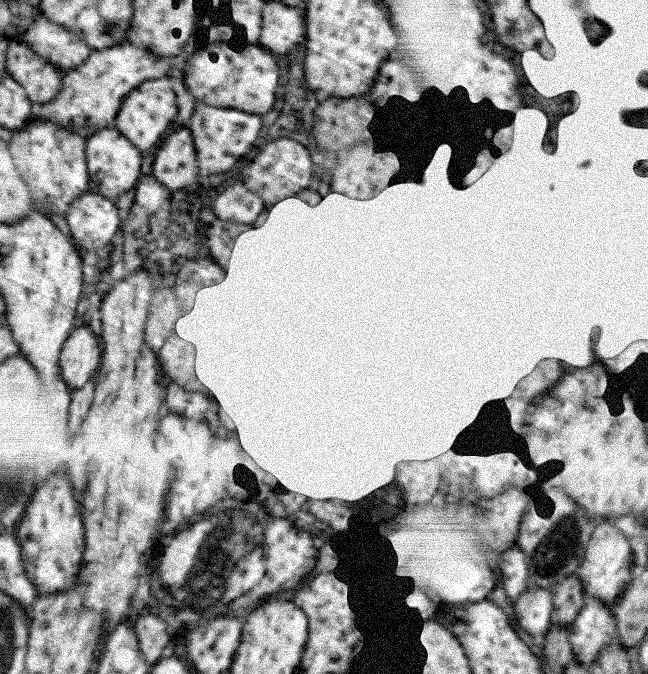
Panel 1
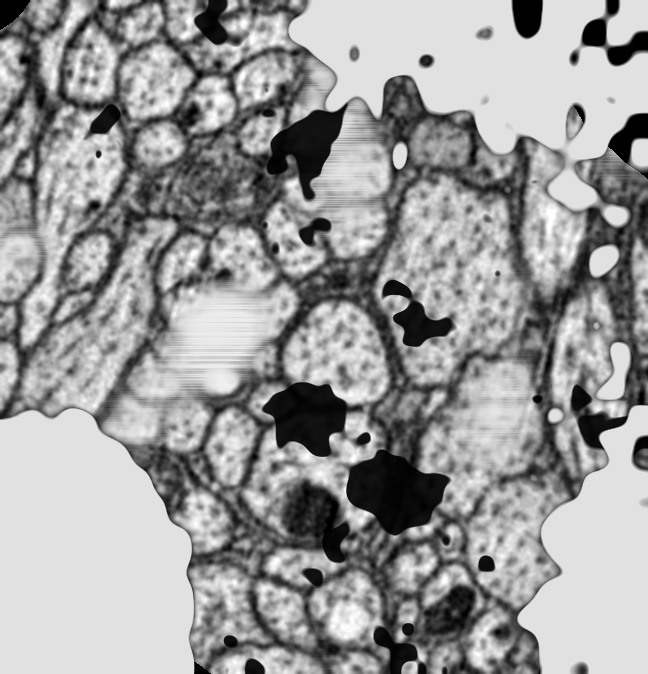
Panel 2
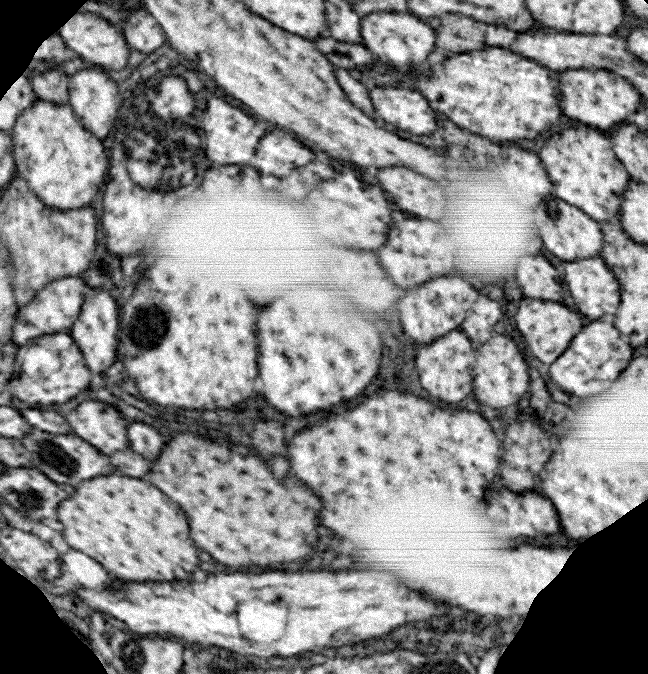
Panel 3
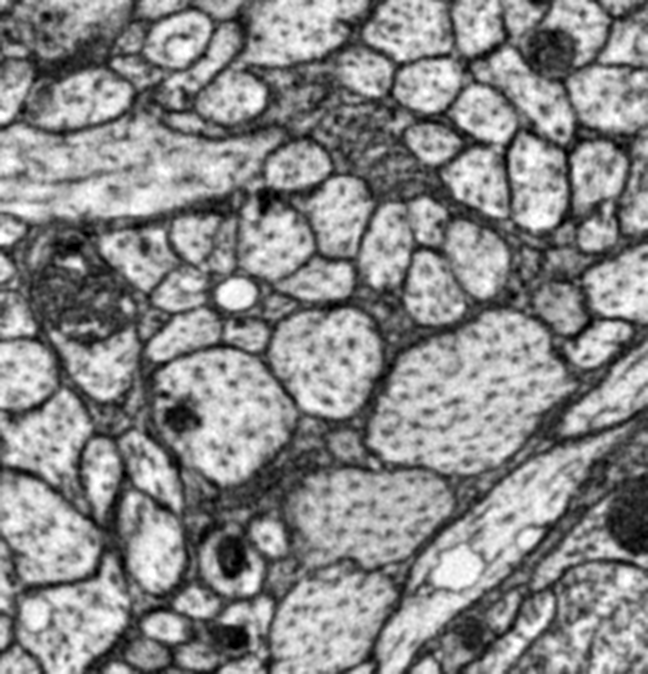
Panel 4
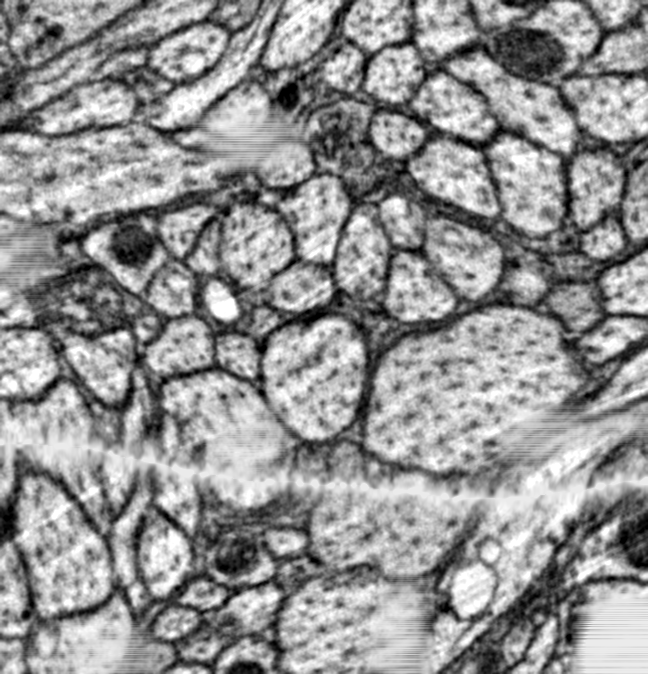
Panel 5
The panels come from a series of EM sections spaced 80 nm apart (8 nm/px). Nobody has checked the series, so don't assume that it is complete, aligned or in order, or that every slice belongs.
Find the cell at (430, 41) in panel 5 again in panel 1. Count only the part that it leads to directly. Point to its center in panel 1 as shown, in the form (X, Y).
(40, 80)

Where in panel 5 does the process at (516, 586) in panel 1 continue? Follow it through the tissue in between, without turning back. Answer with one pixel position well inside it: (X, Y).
(207, 596)

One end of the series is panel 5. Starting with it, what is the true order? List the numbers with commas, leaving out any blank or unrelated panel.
5, 4, 3, 2, 1

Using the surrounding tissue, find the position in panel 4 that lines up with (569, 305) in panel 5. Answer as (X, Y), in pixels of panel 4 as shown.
(563, 305)

